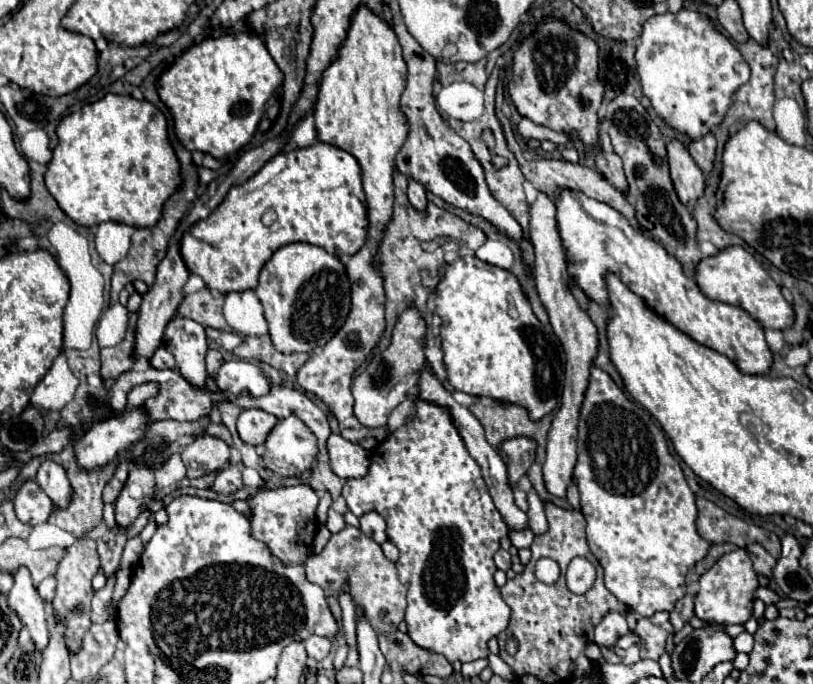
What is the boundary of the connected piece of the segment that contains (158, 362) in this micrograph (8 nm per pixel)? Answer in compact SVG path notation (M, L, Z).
M158 347L156 353L150 357L150 365L156 367L156 369L166 369L166 367L174 369L176 367L176 361L174 361L172 353L168 353L164 347Z

